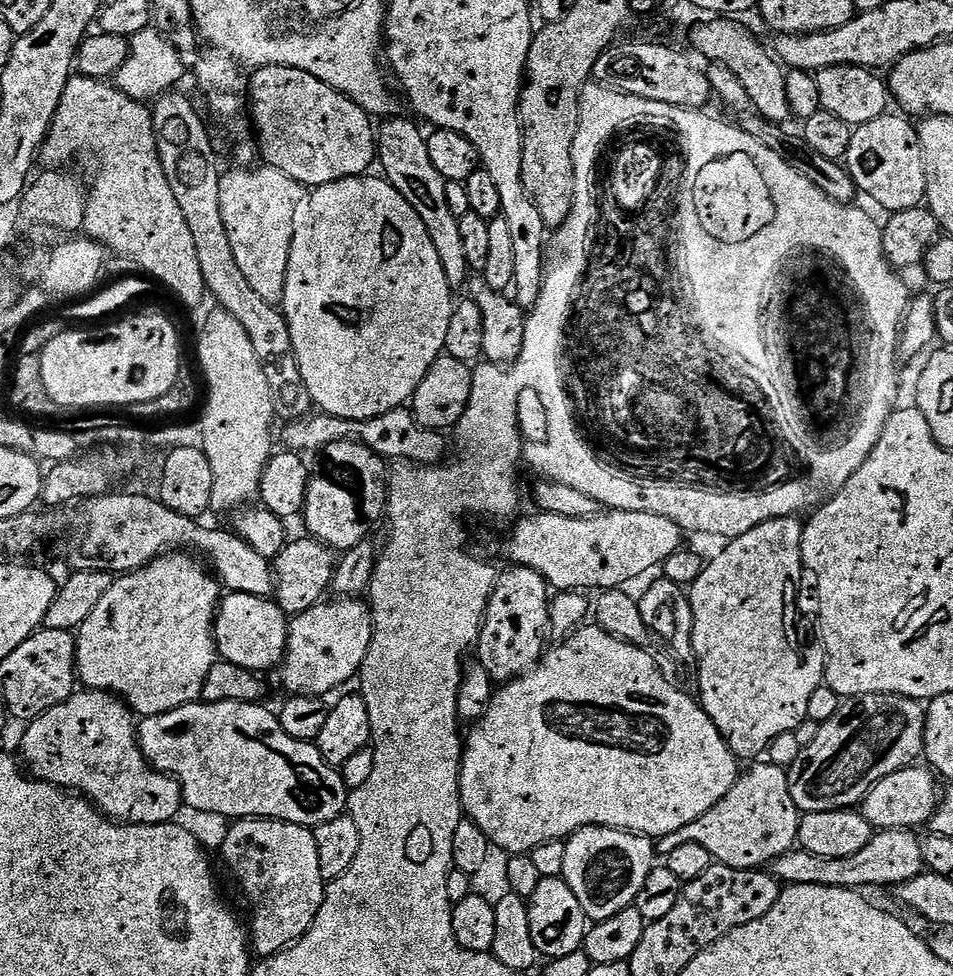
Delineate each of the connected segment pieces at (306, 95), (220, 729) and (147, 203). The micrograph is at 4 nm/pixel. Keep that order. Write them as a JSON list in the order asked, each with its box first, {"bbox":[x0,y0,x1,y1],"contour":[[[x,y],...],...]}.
[{"bbox":[250,66,378,190],"contour":[[[266,66],[251,73],[250,92],[251,88],[252,120],[256,123],[254,140],[258,145],[259,159],[267,167],[282,170],[282,174],[294,178],[294,182],[311,190],[321,188],[323,184],[338,182],[342,178],[363,176],[371,169],[368,168],[371,164],[377,163],[378,132],[373,117],[338,90],[326,86],[326,82],[318,82],[314,74],[286,66]]]},{"bbox":[138,702,349,830],"contour":[[[197,702],[187,704],[181,708],[175,708],[169,712],[163,712],[157,716],[150,716],[141,719],[138,724],[138,735],[140,737],[140,749],[144,751],[144,757],[151,762],[153,768],[160,772],[165,772],[167,776],[172,776],[180,784],[180,793],[184,796],[184,804],[194,807],[196,810],[209,811],[210,814],[220,814],[228,818],[229,821],[238,820],[281,820],[282,822],[290,822],[297,824],[303,828],[311,828],[315,830],[318,826],[322,826],[326,822],[334,822],[334,818],[345,815],[348,811],[348,793],[349,788],[345,786],[343,778],[339,771],[331,768],[322,758],[322,754],[317,750],[315,743],[307,740],[299,740],[290,734],[286,734],[286,730],[282,730],[279,715],[275,711],[272,712],[268,708],[263,708],[263,703],[257,702]]]},{"bbox":[42,74,205,304],"contour":[[[73,74],[66,82],[66,90],[62,90],[62,102],[58,102],[54,122],[44,140],[42,160],[48,166],[68,166],[75,156],[84,156],[87,152],[96,159],[97,164],[92,188],[90,184],[86,192],[88,228],[91,228],[92,236],[108,240],[111,248],[120,248],[120,252],[125,252],[127,256],[136,256],[136,260],[151,271],[153,281],[157,285],[165,284],[174,295],[180,296],[182,303],[196,304],[200,299],[205,299],[198,249],[190,235],[190,226],[186,226],[186,218],[182,218],[182,209],[174,198],[174,190],[170,190],[170,182],[166,182],[166,170],[162,170],[151,107],[122,94],[115,83]]]}]

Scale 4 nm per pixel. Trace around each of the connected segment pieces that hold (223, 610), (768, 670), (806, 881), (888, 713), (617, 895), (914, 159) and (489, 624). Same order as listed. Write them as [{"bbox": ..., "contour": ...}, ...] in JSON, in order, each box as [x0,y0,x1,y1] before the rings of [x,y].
[{"bbox":[214,592,289,674],"contour":[[[228,592],[216,609],[214,631],[219,659],[257,674],[279,669],[284,662],[289,623],[289,617],[276,605],[275,599]]]},{"bbox":[690,516,825,761],"contour":[[[796,516],[786,518],[774,518],[770,522],[762,522],[754,526],[754,530],[749,530],[747,534],[742,534],[736,540],[729,540],[723,545],[724,552],[717,554],[713,560],[709,559],[704,565],[702,574],[690,585],[690,599],[692,602],[692,613],[694,614],[694,630],[692,631],[692,651],[695,659],[700,659],[700,693],[698,699],[700,707],[704,713],[712,719],[714,726],[722,734],[722,738],[728,743],[728,748],[741,761],[751,761],[753,758],[760,758],[767,753],[771,743],[779,735],[787,732],[794,732],[804,720],[808,719],[810,698],[813,697],[814,690],[825,683],[824,666],[825,658],[823,651],[800,652],[800,632],[796,629],[796,587],[800,584],[800,579],[806,576],[804,559],[802,558],[802,534],[804,524]]]},{"bbox":[772,828,925,890],"contour":[[[895,828],[877,831],[865,849],[844,859],[824,859],[795,848],[773,861],[772,874],[785,885],[822,885],[864,890],[866,886],[890,886],[910,882],[925,871],[922,840],[915,831]]]},{"bbox":[787,694,926,813],"contour":[[[870,694],[848,698],[840,705],[834,718],[820,725],[818,738],[802,748],[798,760],[787,769],[790,798],[800,807],[801,813],[829,812],[843,808],[855,809],[875,784],[903,768],[911,768],[921,759],[926,730],[926,708],[919,700],[905,696]]]},{"bbox":[562,828,658,922],"contour":[[[579,828],[568,837],[566,854],[562,878],[574,890],[592,922],[614,918],[614,914],[633,907],[638,890],[650,878],[658,860],[657,849],[649,837],[624,832],[621,828]]]},{"bbox":[846,114,926,213],"contour":[[[885,114],[866,122],[855,129],[850,138],[850,150],[846,157],[848,173],[854,178],[857,189],[864,192],[876,204],[885,208],[885,213],[901,212],[919,208],[926,200],[926,166],[922,162],[922,146],[917,125],[904,114]]]},{"bbox":[478,567,550,685],"contour":[[[509,567],[509,572],[499,573],[494,590],[488,599],[488,609],[480,627],[478,662],[497,685],[525,676],[540,663],[546,651],[544,635],[549,635],[548,606],[550,589],[547,582],[529,568]]]}]

